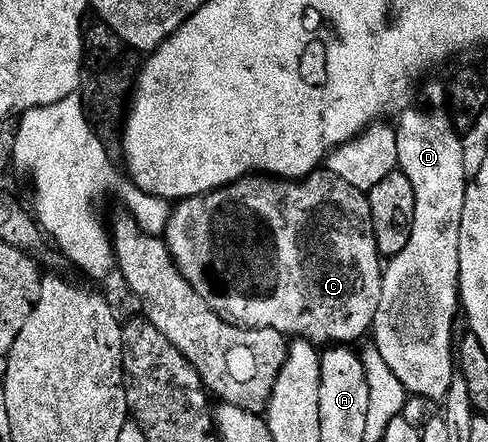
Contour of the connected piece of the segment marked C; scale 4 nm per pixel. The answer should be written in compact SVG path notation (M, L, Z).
M321 167L309 177L301 177L299 181L249 175L243 181L235 181L225 189L216 189L203 197L186 197L183 201L175 202L162 236L178 271L182 271L182 275L198 291L198 295L208 300L212 309L227 317L233 325L240 325L244 329L273 329L292 339L311 341L317 347L328 347L356 343L352 341L359 337L367 338L374 323L374 315L378 315L378 303L382 303L384 265L372 230L370 203L365 190L350 187L350 183L338 179L327 168Z

